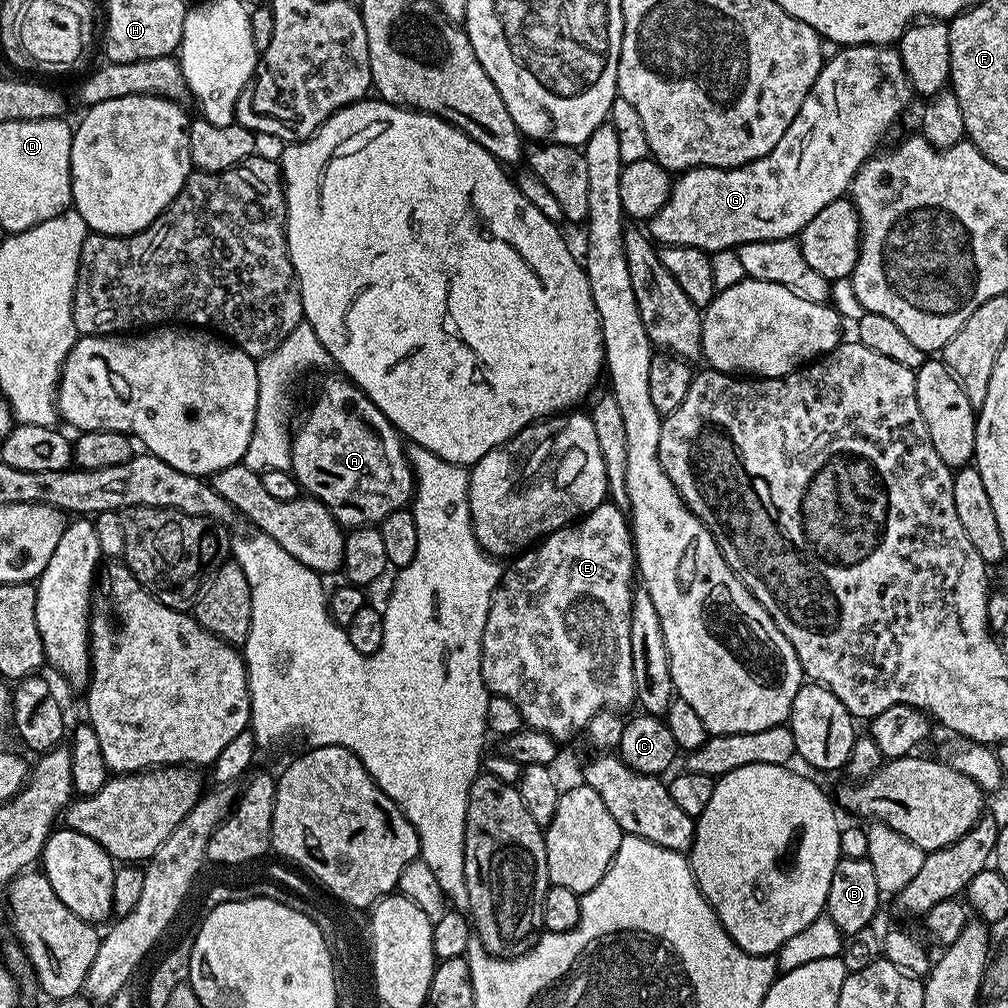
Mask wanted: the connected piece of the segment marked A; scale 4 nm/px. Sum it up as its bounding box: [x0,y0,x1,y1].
[290,375,416,530]

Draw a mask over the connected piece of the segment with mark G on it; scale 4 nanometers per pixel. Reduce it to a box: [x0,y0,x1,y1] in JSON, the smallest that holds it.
[647,44,914,254]

